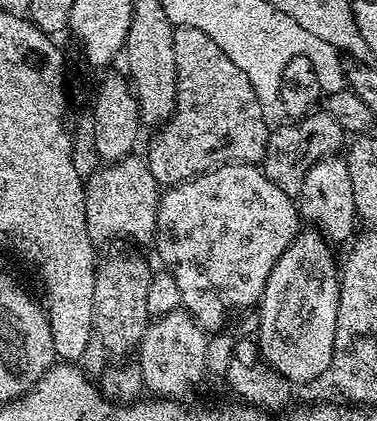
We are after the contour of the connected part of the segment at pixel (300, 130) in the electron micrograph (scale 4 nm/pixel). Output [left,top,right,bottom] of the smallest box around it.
[261,111,345,199]

